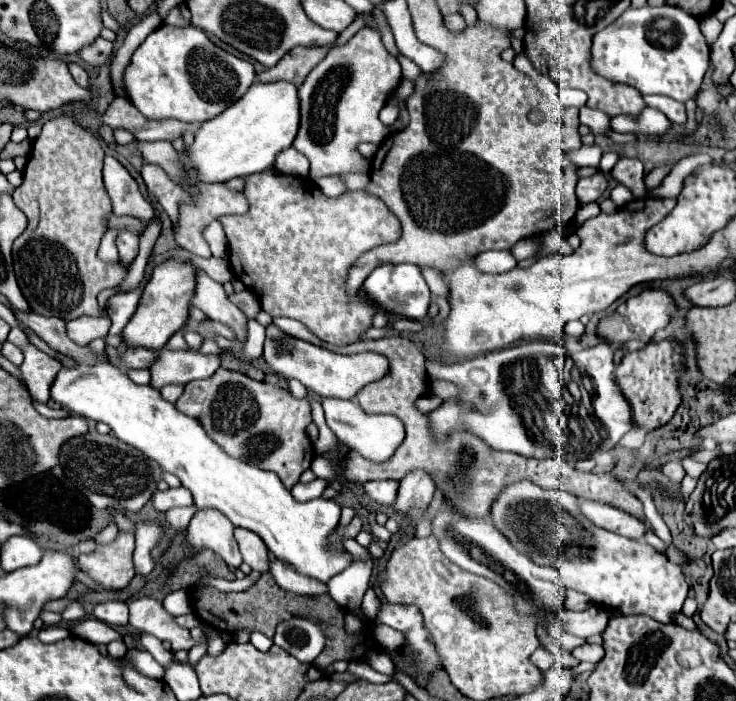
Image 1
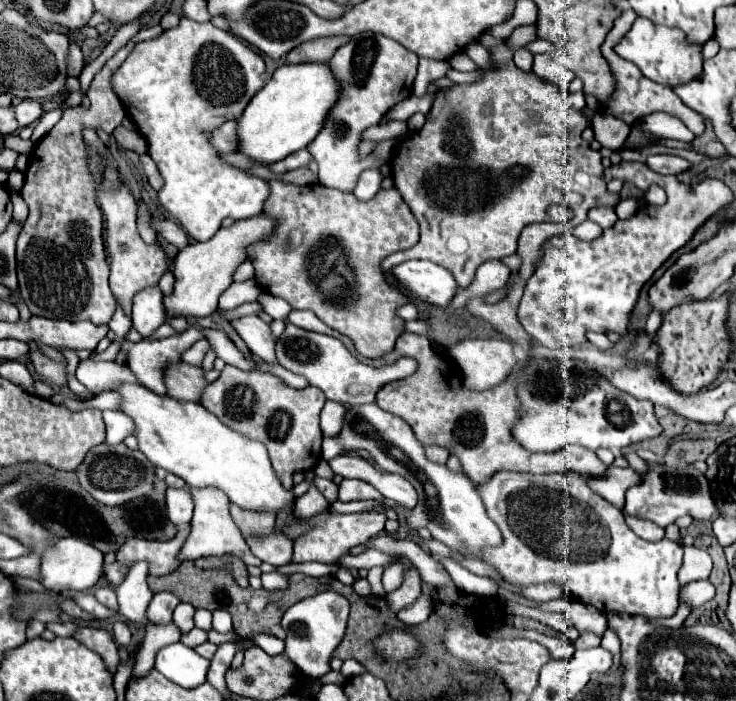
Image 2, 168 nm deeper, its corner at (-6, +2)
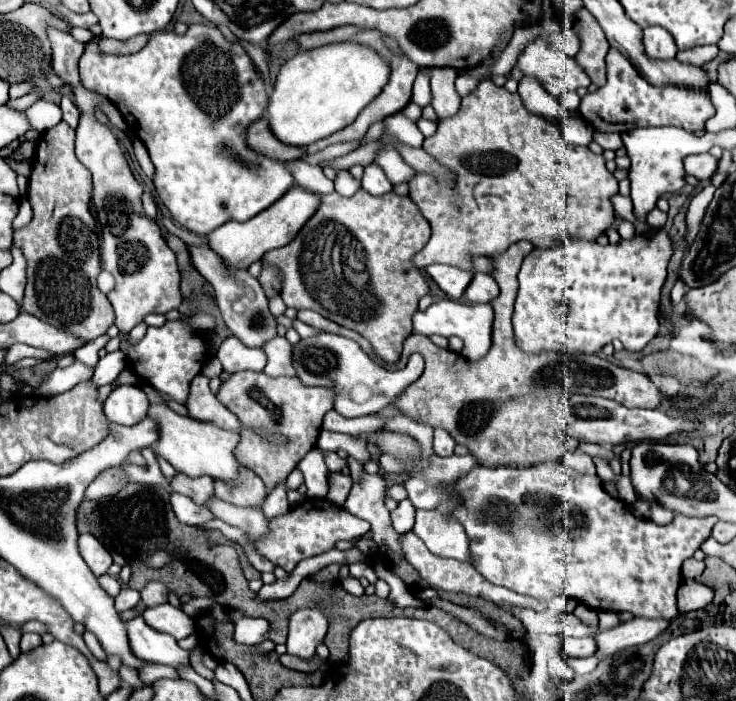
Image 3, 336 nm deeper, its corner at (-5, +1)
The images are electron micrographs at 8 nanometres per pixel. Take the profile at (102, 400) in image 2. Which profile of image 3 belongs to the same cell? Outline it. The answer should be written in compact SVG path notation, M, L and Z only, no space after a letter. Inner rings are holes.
M119 385L105 401L105 415L111 423L135 425L147 417L149 399L141 387Z

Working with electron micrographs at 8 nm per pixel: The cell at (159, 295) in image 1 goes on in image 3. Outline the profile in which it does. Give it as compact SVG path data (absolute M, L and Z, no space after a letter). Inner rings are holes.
M293 185L277 203L273 203L269 209L261 211L253 219L239 223L239 221L229 221L215 229L209 235L209 245L215 249L215 253L223 255L227 263L235 263L235 267L249 267L253 261L259 261L267 251L287 245L295 239L295 235L301 231L301 227L313 217L313 213L321 205L321 195L315 191L309 191L301 185Z

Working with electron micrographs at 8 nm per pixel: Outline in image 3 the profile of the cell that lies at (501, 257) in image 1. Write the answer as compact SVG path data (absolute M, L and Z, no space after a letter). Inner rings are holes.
M475 273L473 281L465 291L465 299L469 303L491 303L497 295L499 295L499 285L487 273Z

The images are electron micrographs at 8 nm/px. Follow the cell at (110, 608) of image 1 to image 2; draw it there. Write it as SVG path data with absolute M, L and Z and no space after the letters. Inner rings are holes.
M104 586L104 588L96 588L94 590L94 596L100 604L104 604L106 608L110 608L112 612L118 612L118 602L116 602L116 592L110 588L110 586Z

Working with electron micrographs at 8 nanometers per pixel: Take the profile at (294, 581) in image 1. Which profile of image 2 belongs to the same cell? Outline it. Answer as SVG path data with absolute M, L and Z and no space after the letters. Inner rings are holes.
M278 530L272 534L272 538L260 538L252 542L250 550L256 558L272 566L292 564L292 542L288 542L288 538L284 538L284 534L280 534Z

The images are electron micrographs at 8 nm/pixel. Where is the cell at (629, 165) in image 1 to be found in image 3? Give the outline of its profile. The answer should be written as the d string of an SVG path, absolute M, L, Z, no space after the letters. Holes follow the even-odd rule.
M703 153L703 155L691 155L685 159L685 167L689 175L695 175L701 181L711 179L717 173L717 163L719 159L713 157L711 153Z

